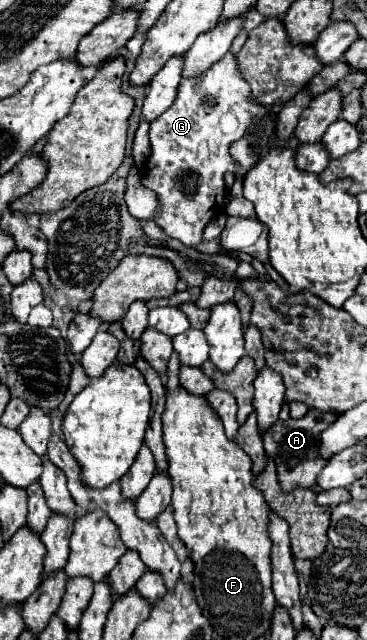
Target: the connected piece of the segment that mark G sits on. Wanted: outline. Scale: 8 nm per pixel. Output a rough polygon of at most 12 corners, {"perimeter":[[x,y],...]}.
{"perimeter":[[228,52],[150,122],[142,184],[186,246],[226,206],[266,116]]}

